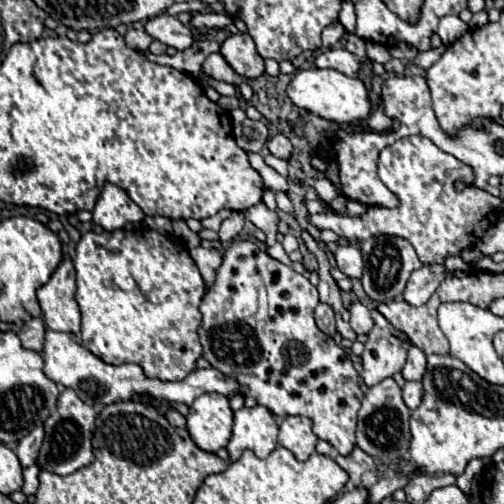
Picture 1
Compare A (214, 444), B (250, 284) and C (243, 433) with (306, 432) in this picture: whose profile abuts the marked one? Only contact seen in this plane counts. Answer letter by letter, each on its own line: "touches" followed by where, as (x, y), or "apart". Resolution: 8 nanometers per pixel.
A: apart
B: touches (308, 418)
C: touches (278, 432)

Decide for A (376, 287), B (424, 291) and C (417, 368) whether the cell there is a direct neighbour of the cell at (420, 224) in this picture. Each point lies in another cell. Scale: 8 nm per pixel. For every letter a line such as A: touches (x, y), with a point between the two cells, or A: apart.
A: touches (401, 237)
B: touches (433, 263)
C: apart

